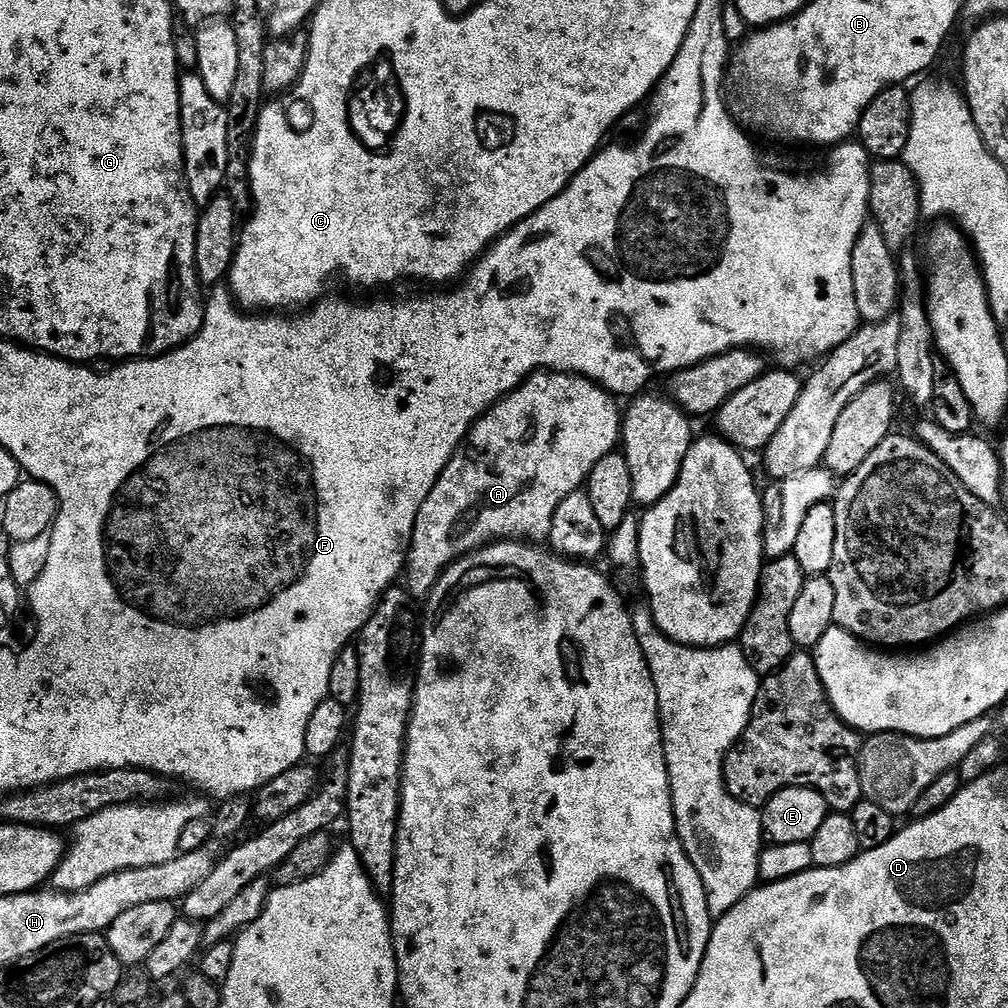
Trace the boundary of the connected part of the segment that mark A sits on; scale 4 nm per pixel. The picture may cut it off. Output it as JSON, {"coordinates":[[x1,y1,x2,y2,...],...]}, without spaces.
{"coordinates":[[541,370,533,372,524,383,519,384,509,396,498,401,492,409,481,416,476,421,476,425,468,433,460,449,450,458,446,470,434,482,434,490,430,490,430,498,422,502,422,510,418,510,418,518,414,522,414,534,412,535,412,544,408,548,408,558,406,561,406,587,413,597,426,598,432,593,434,585,440,581,440,576,449,564,455,564,464,556,469,556,471,552,476,552,480,548,486,548,493,542,501,540,519,540,521,542,544,542,547,541,550,534,550,526,554,522,554,510,558,510,558,505,565,498,570,498,570,494,581,491,585,487,590,470,606,454,617,451,618,445,622,440,622,408,619,408,617,397,611,392,595,384,593,380,585,380,582,376,574,376,566,372,553,372,551,370]]}

